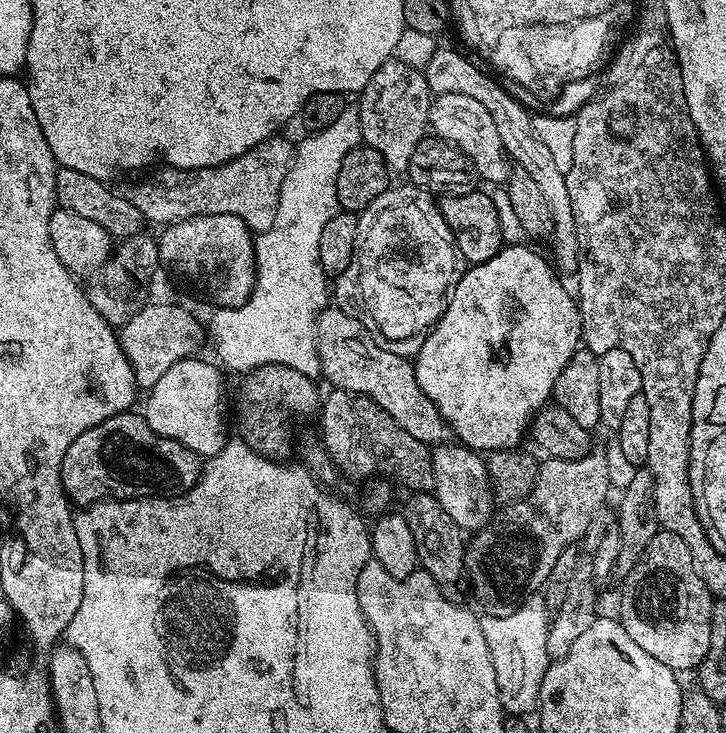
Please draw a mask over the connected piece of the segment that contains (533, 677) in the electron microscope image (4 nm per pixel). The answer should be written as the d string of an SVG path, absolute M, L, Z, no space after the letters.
M533 594L505 616L480 616L482 638L490 646L490 658L494 662L494 678L498 678L500 704L505 713L523 717L537 707L540 699L542 678L550 663L546 654L546 634L550 609L544 603L544 597Z

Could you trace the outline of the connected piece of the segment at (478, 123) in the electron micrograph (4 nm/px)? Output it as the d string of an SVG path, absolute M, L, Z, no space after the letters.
M442 94L433 99L428 111L428 126L431 135L437 136L447 144L453 144L466 158L470 158L476 167L477 177L488 186L504 186L508 183L508 175L513 165L502 146L502 138L498 138L498 129L494 127L494 118L490 118L490 110L482 106L482 102L470 98L470 94Z

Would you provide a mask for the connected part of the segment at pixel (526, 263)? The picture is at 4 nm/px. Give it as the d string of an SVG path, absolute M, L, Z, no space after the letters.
M510 244L501 248L498 254L494 254L494 258L490 258L481 264L471 265L465 271L464 277L458 282L458 286L452 290L452 295L448 297L448 305L444 307L444 312L440 315L439 320L432 325L427 335L419 341L419 343L421 342L420 353L414 356L418 386L422 386L426 398L430 398L430 402L434 402L438 414L444 419L444 423L448 425L451 435L453 437L456 435L457 438L455 437L455 439L463 447L471 448L472 451L481 454L489 454L504 449L515 449L520 444L518 442L523 436L525 439L532 417L552 400L554 382L558 382L558 374L562 374L566 362L570 362L570 358L582 344L579 303L574 299L573 293L569 289L569 293L564 289L563 282L559 280L561 277L554 271L553 265L547 259L544 261L534 249L528 247L532 246Z

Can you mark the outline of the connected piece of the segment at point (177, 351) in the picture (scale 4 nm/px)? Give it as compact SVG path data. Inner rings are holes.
M161 300L133 313L127 323L121 325L119 331L120 344L127 360L134 370L137 387L150 389L158 382L174 362L195 357L196 352L206 344L206 328L200 325L200 320L189 309L172 308L167 300Z

